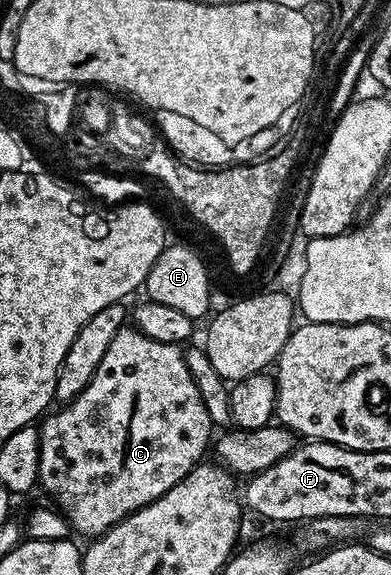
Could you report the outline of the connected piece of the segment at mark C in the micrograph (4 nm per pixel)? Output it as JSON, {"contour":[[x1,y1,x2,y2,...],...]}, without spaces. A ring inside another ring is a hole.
{"contour":[[134,328,121,329,113,336,113,344,109,344,109,352,97,364,93,380,72,402,59,409,63,410,48,413,42,419,43,426,38,427,38,485,55,497,54,505,67,519,68,527,74,533,76,530,84,534,87,540,98,538,122,518,169,492,200,465,199,457,206,450,208,453,213,438,213,423,209,412,205,412,205,404,201,404,201,392,193,384,184,351,173,343,149,340,149,336]]}

